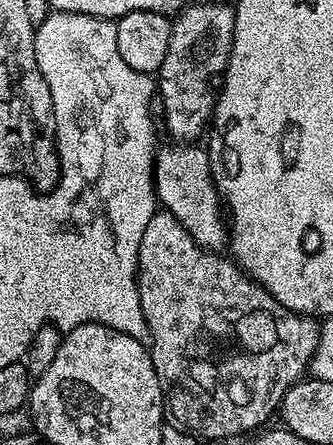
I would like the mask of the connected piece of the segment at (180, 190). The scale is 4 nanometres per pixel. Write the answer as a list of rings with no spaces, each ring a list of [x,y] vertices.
[[[168,142],[157,151],[156,199],[159,207],[172,214],[201,248],[220,250],[229,243],[230,228],[212,177],[207,147],[196,142]]]

